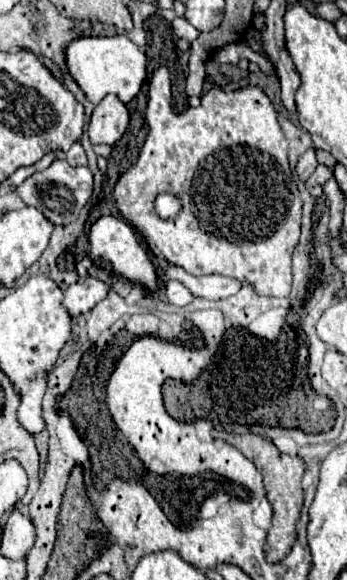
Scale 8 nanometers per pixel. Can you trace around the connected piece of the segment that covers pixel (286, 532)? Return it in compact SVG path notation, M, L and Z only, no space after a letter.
M219 432L217 438L223 438L231 446L235 446L261 472L267 498L269 498L269 502L273 506L273 522L271 522L271 528L267 532L265 558L267 558L267 562L273 562L273 564L281 562L289 554L289 550L291 550L291 546L295 542L295 524L297 524L297 518L299 518L299 512L301 512L301 506L303 506L301 478L303 478L303 472L305 472L305 462L301 458L297 458L297 456L289 456L289 454L279 452L273 446L271 440L261 438L259 434L243 434L243 436L239 436L239 434Z

